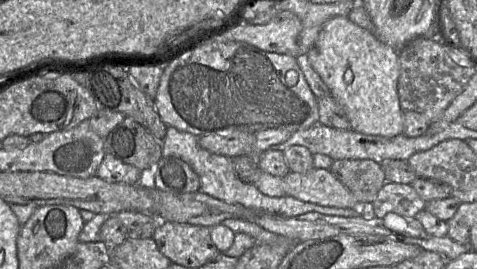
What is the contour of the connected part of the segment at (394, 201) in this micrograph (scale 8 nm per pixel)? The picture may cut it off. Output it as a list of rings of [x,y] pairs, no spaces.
[[[386,181],[374,202],[367,206],[369,206],[370,214],[380,219],[388,213],[415,218],[418,212],[425,209],[426,202],[411,184]]]

